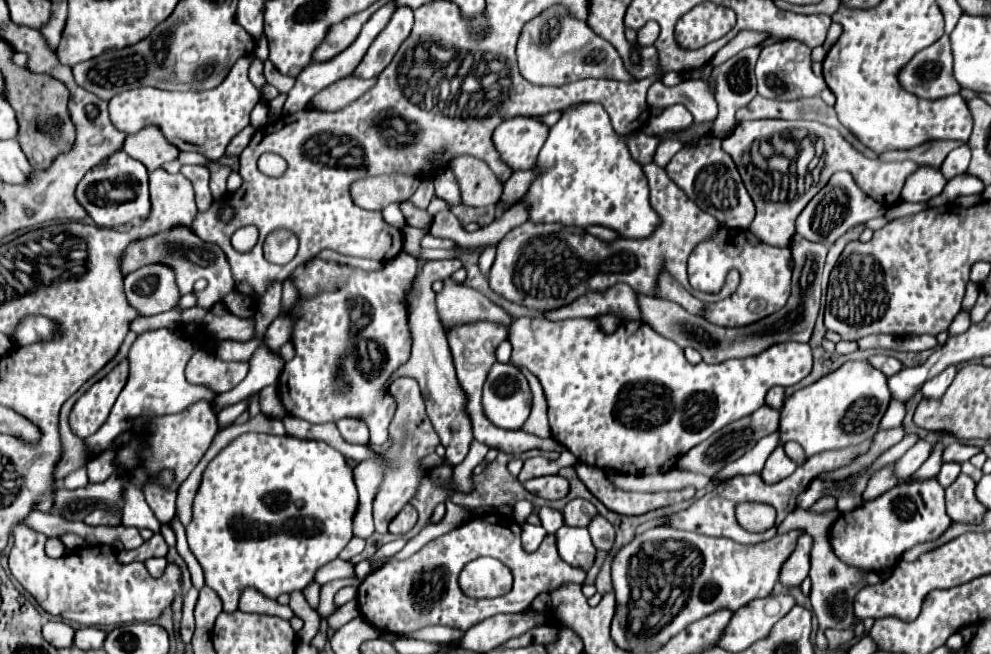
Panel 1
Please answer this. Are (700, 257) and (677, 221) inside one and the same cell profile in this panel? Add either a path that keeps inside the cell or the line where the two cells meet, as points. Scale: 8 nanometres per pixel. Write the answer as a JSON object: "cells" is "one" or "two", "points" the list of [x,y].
{"cells":"two","points":[[694,289],[688,280],[688,257],[693,248],[699,242],[706,240],[712,235],[719,225]]}

